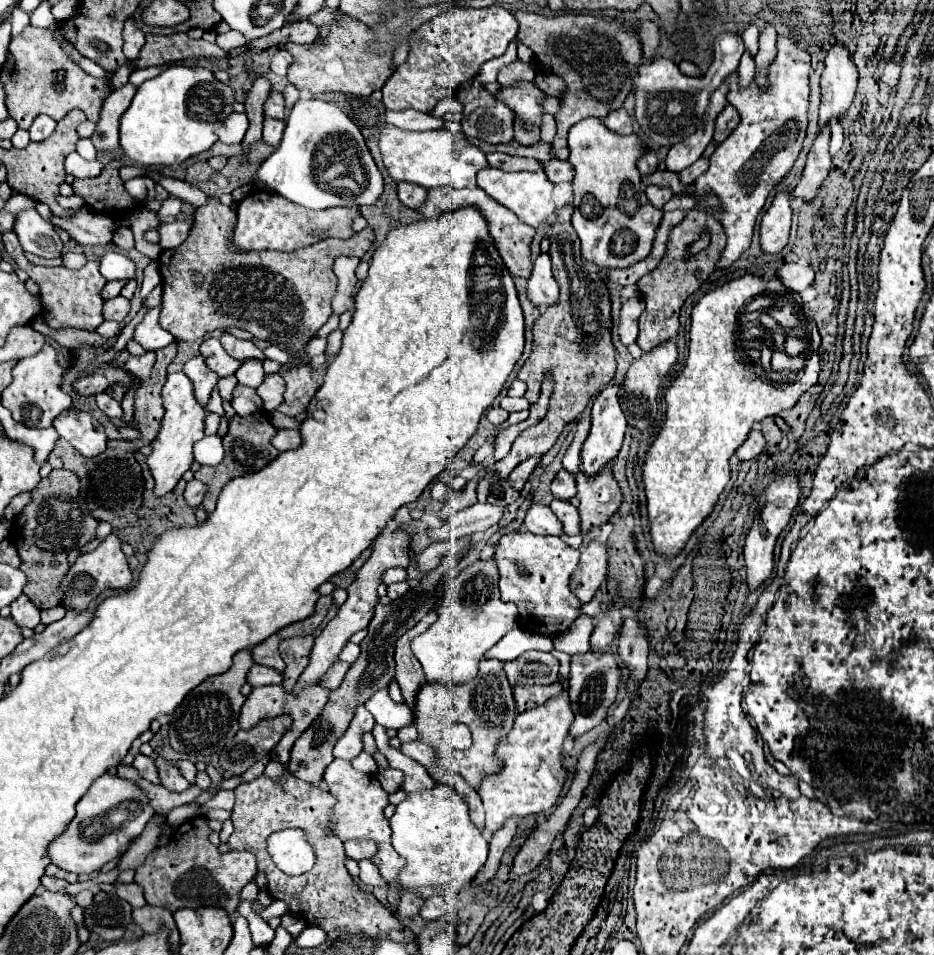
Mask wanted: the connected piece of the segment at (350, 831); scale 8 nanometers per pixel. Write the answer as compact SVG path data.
M334 758L334 762L326 768L324 772L324 780L330 788L330 792L336 796L336 808L334 808L334 822L332 822L332 832L340 836L342 842L346 840L372 840L378 844L378 854L370 856L370 860L378 866L382 878L386 882L392 882L396 872L404 866L404 858L398 856L392 848L390 842L390 824L384 818L384 808L388 806L388 792L384 788L380 788L380 782L364 772L358 772L352 768L352 764L348 760L340 760Z

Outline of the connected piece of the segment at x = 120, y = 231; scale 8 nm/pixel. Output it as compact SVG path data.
M116 228L114 230L114 238L112 242L122 248L122 250L132 250L134 248L134 236L132 236L132 230L130 228Z

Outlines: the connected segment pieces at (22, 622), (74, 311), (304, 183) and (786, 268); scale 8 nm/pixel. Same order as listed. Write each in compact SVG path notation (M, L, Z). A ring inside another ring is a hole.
M20 596L10 608L12 608L12 620L18 626L36 628L40 624L40 610L28 600L28 596Z
M6 232L2 234L4 240L4 248L8 252L8 256L18 264L18 268L22 268L24 272L28 272L28 276L40 286L40 298L42 298L42 306L44 306L44 318L52 328L66 328L66 326L74 326L74 328L98 328L104 322L102 316L102 288L106 284L104 276L100 274L100 264L98 262L88 262L86 266L82 266L80 270L70 270L70 268L46 268L46 266L34 266L26 260L24 250L18 242L18 236L14 232Z
M300 98L292 106L292 110L286 118L286 130L284 130L284 138L282 138L280 146L276 148L276 152L268 160L262 162L258 172L252 176L250 184L252 186L258 186L258 184L268 186L270 190L278 192L280 196L292 200L294 204L300 204L300 206L310 208L310 210L324 210L324 208L332 208L332 206L374 204L376 198L382 194L382 186L384 186L382 174L380 174L372 154L366 148L366 142L364 142L364 136L362 136L360 128L336 104L322 102L322 100L316 100L316 98L310 98L310 100ZM330 134L346 134L358 146L360 160L362 160L362 166L364 166L364 178L360 178L360 182L358 182L360 190L356 194L342 196L342 194L336 194L336 192L330 192L330 190L322 190L314 180L314 152L316 152L316 146L324 138L328 138Z
M784 262L784 266L778 270L778 276L782 278L784 286L792 292L802 292L814 282L814 270L808 262Z

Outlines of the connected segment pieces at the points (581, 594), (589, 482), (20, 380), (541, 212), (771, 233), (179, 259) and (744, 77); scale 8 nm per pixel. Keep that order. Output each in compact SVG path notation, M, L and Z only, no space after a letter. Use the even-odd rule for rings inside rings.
M592 540L588 548L582 550L580 562L570 578L570 588L578 596L580 602L590 602L600 588L608 566L608 548L604 542Z
M612 466L602 468L598 476L584 476L584 472L576 474L578 494L570 500L582 518L582 532L588 532L606 520L622 504L622 488L612 474Z
M44 342L42 350L32 356L20 360L12 368L12 384L2 394L2 404L12 412L12 418L28 428L50 428L52 420L72 406L72 398L62 390L64 368L58 362L58 352L50 342Z
M484 168L478 172L478 186L488 196L492 196L498 204L510 208L524 224L532 228L540 226L554 212L554 204L550 200L554 184L544 176L544 172L514 172L512 174L498 168Z
M780 190L762 218L760 226L760 244L764 252L780 252L788 244L788 232L792 222L790 194Z
M210 198L206 206L196 210L188 238L178 248L160 252L158 266L164 290L160 326L176 340L194 342L212 330L244 328L282 350L300 352L332 314L330 302L338 286L332 270L334 258L364 258L374 240L374 232L366 226L350 240L322 240L296 252L244 252L232 240L234 228L232 208ZM196 274L204 276L202 286L194 282Z
M746 50L744 56L742 56L742 62L740 62L740 66L738 66L738 70L742 70L742 72L740 72L740 82L742 82L742 86L748 86L748 84L750 84L748 80L754 76L754 74L752 74L754 68L756 68L756 66L754 66L754 56Z

